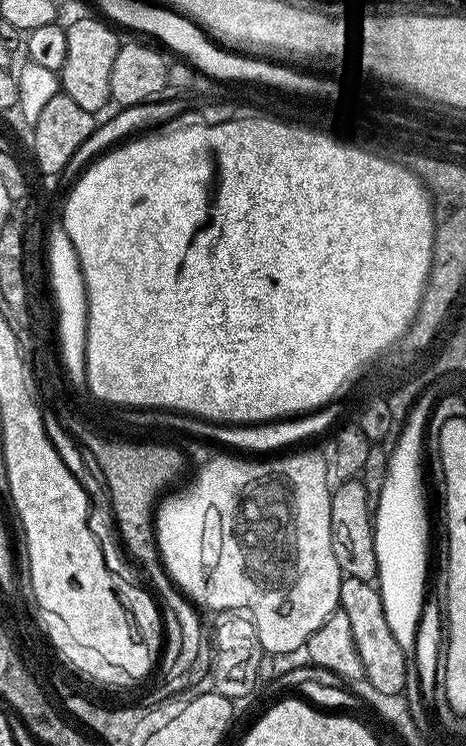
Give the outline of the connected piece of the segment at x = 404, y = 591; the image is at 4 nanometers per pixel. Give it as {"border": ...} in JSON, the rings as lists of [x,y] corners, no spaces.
{"border":[[[416,414],[409,415],[406,423],[403,425],[399,439],[395,441],[394,447],[391,449],[388,457],[388,473],[385,476],[385,485],[382,486],[380,501],[378,508],[374,513],[374,527],[376,529],[376,557],[378,558],[378,587],[380,589],[380,597],[382,598],[382,606],[386,610],[386,623],[390,625],[390,634],[394,634],[394,642],[398,642],[398,646],[402,646],[402,654],[405,658],[412,658],[416,655],[416,635],[418,634],[418,626],[420,625],[420,615],[424,609],[424,598],[426,595],[426,585],[428,582],[428,512],[429,505],[424,505],[424,480],[420,477],[420,447],[426,444],[426,424],[420,421]]]}

